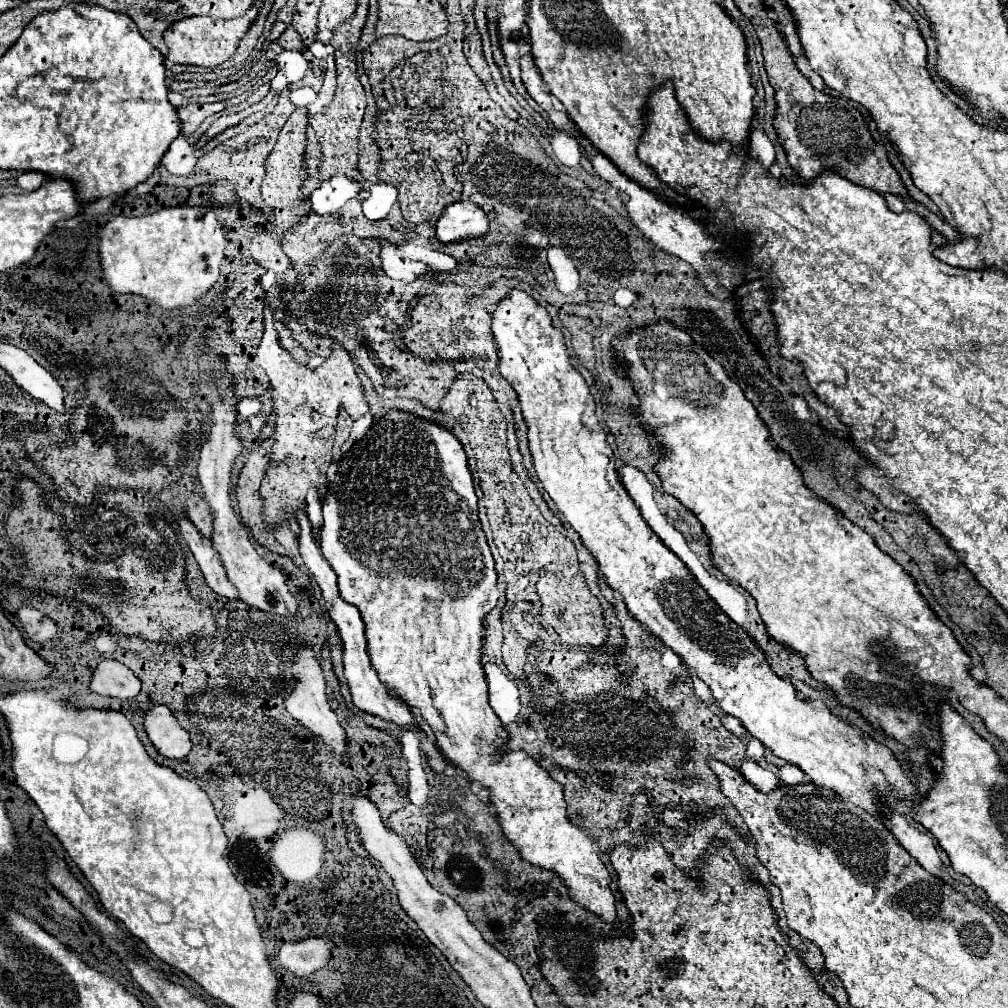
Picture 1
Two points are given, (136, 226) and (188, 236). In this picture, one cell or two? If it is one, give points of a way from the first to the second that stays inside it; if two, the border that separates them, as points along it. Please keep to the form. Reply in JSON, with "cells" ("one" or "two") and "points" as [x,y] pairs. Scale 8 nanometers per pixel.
{"cells":"one","points":[[175,236]]}

